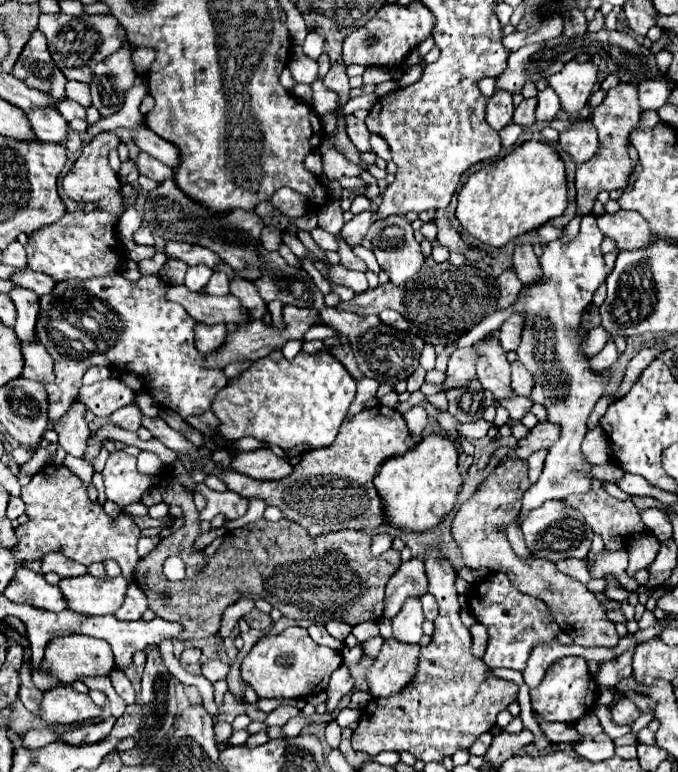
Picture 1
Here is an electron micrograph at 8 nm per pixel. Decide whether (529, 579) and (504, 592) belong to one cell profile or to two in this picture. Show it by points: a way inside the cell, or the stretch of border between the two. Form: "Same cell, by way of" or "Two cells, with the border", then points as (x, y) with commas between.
Two cells, with the border (490, 572), (505, 573), (522, 593), (537, 597), (541, 602), (544, 602), (548, 606), (553, 622), (557, 623), (561, 630)

